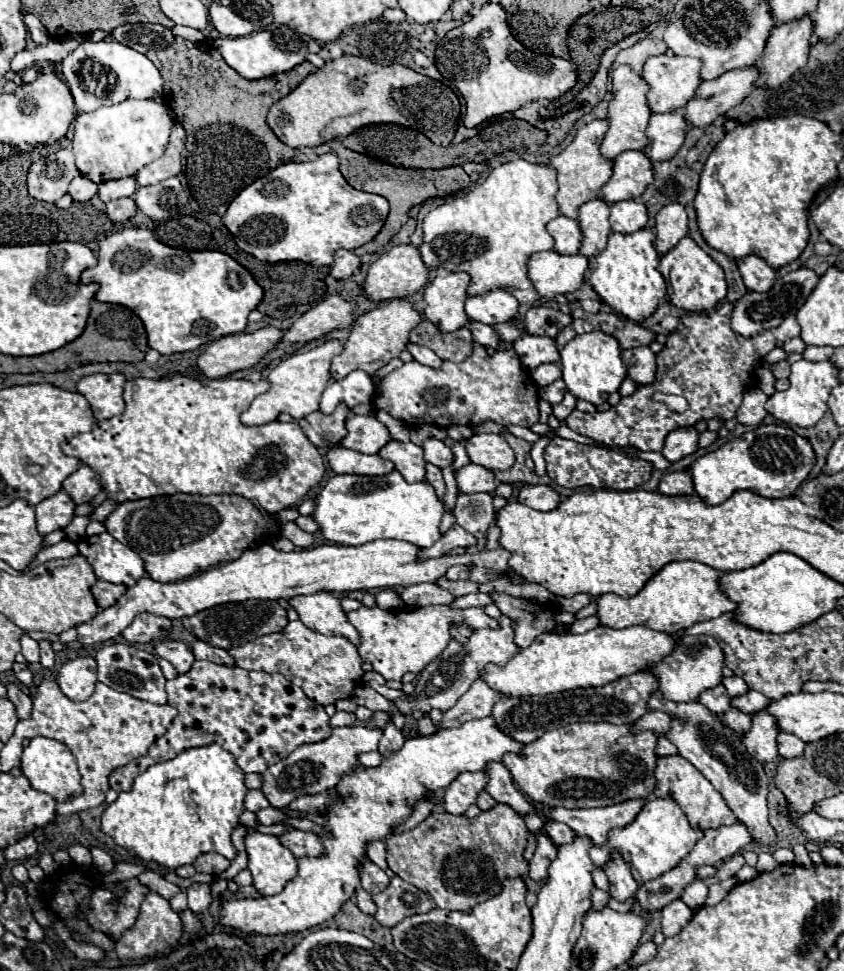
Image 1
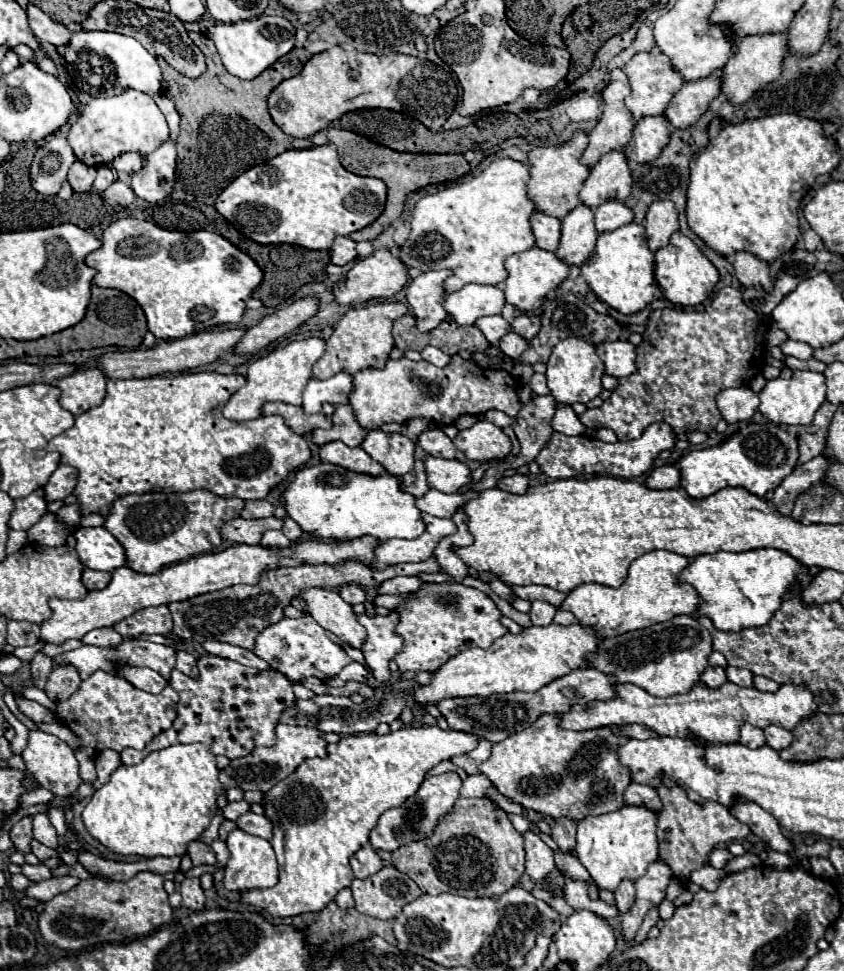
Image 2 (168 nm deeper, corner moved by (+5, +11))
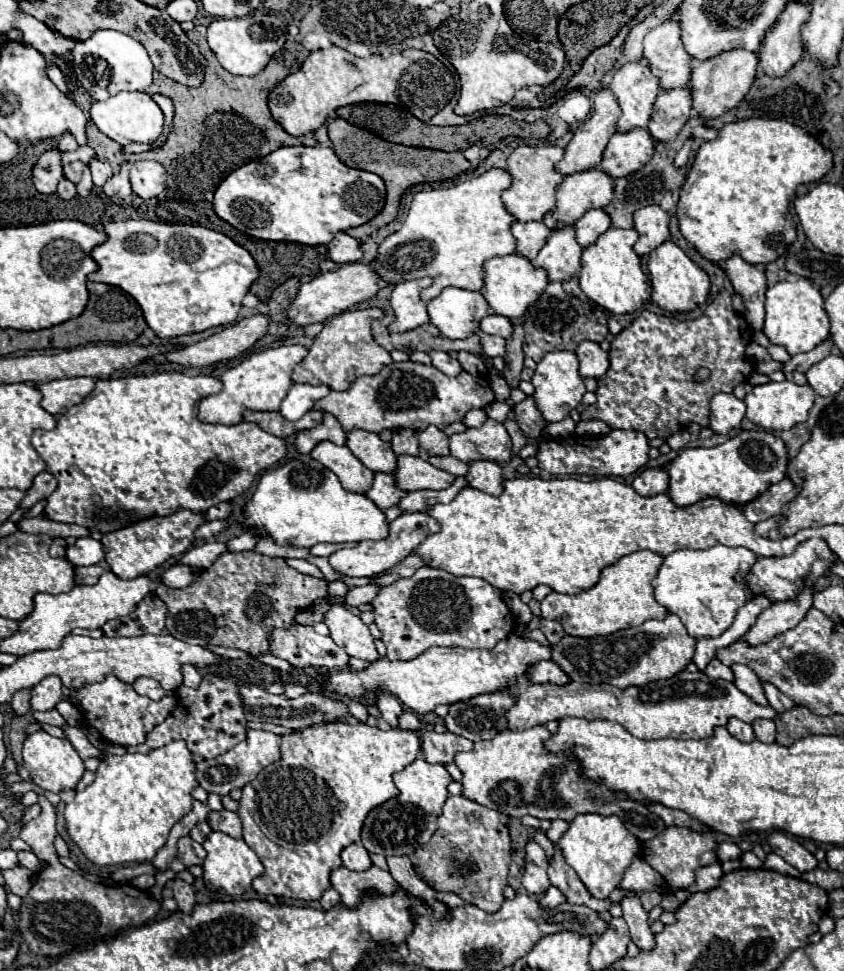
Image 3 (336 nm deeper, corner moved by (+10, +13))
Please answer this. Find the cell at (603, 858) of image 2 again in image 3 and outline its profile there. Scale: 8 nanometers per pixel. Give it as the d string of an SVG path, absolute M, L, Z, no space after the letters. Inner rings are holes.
M598 813L576 815L576 819L570 823L568 831L560 837L556 845L564 861L576 871L588 893L596 899L606 899L618 887L626 867L640 853L640 841L626 831L616 815L602 817Z

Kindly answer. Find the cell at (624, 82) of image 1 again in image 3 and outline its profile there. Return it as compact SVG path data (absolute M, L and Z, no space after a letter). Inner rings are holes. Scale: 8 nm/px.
M608 89L598 91L596 97L594 97L592 115L574 131L570 143L564 149L562 161L556 163L556 171L560 171L562 175L574 175L574 173L580 173L580 171L594 169L602 159L602 153L604 153L604 147L606 147L608 139L616 133L618 117L620 117L620 107L618 107L618 101L614 97L614 93L608 91Z

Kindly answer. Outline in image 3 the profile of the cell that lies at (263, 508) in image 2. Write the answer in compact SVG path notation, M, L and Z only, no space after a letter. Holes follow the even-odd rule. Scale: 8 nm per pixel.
M218 503L218 505L214 505L214 507L210 507L210 509L206 511L204 519L206 519L206 521L214 521L214 519L224 519L224 517L228 517L228 515L230 515L230 511L232 511L230 503Z

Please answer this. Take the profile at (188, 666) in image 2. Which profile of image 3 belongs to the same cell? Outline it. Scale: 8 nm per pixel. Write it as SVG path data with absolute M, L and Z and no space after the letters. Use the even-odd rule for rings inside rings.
M184 665L184 685L186 685L186 687L198 687L200 681L202 681L202 677L200 677L200 673L196 671L196 667Z

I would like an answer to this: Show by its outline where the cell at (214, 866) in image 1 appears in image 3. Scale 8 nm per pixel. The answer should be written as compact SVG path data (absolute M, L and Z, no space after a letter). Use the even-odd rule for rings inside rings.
M180 837L178 839L178 857L182 859L182 863L186 867L190 867L190 865L202 865L204 863L204 857L206 857L206 851L194 839Z

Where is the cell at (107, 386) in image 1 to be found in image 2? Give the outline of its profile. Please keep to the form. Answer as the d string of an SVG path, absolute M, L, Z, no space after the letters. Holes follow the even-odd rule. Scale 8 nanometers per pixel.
M101 369L77 371L69 377L59 379L57 387L63 391L61 405L73 415L81 415L91 407L101 405L101 401L105 399L107 377L105 373L101 373Z

